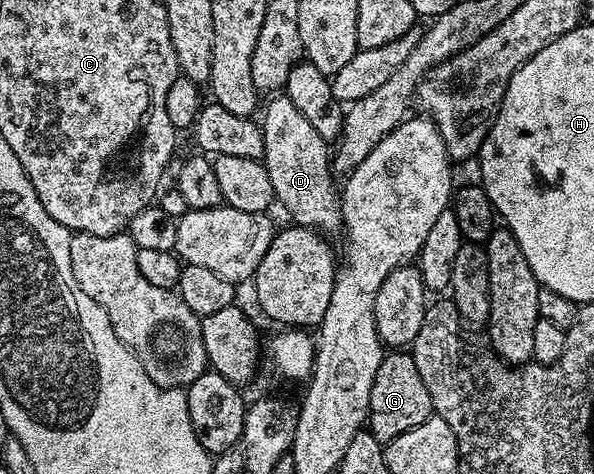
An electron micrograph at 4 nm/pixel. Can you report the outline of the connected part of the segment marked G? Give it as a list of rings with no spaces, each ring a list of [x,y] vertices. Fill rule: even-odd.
[[[387,353],[380,368],[376,368],[376,380],[372,380],[369,433],[374,435],[377,442],[385,444],[396,440],[396,436],[416,428],[416,424],[424,424],[424,420],[428,420],[433,414],[432,396],[428,396],[428,388],[424,388],[424,379],[416,368],[413,353]]]

